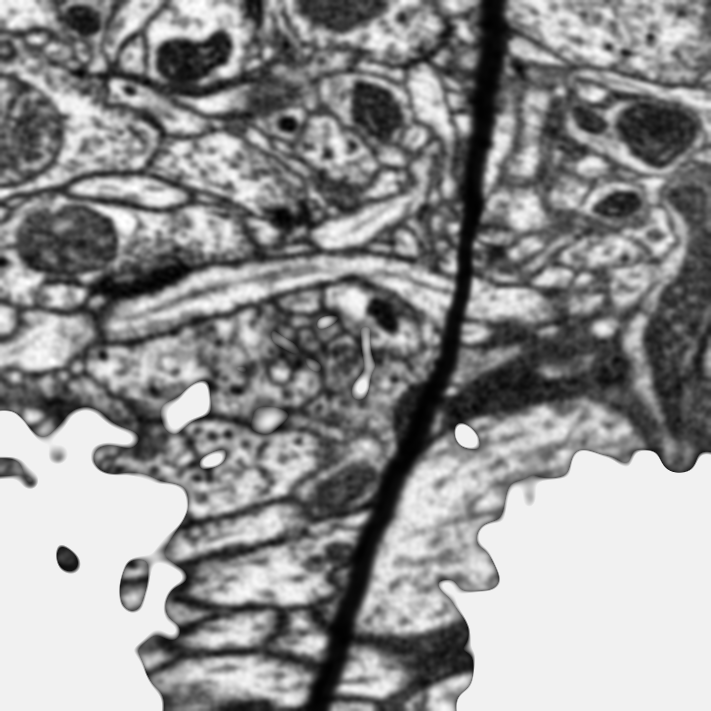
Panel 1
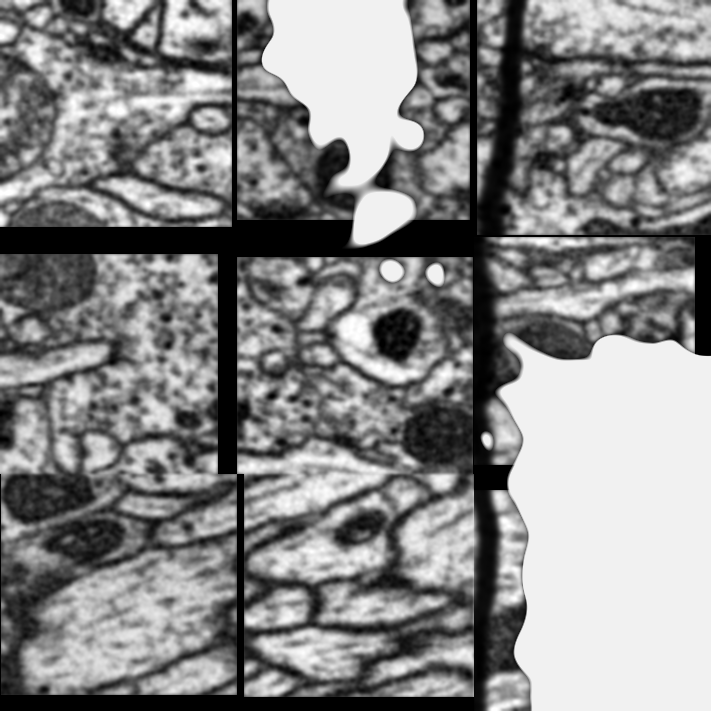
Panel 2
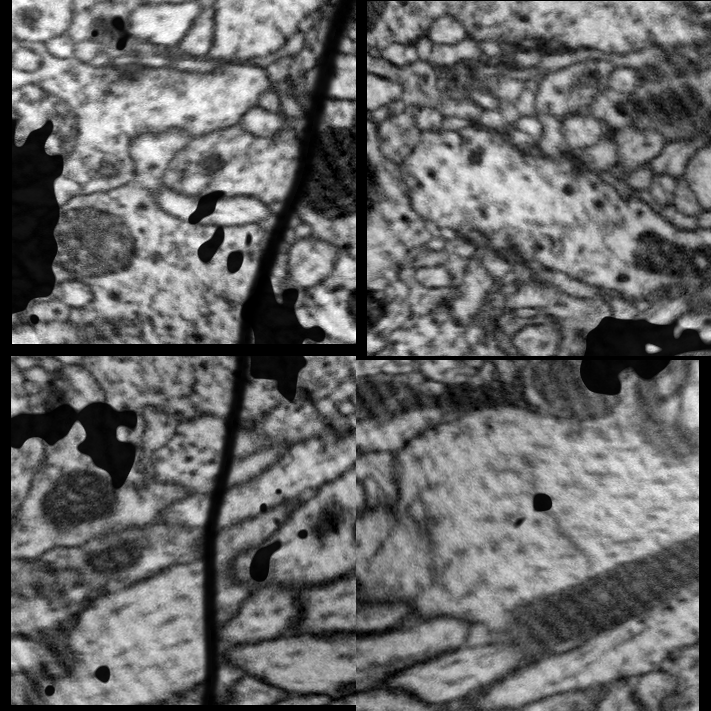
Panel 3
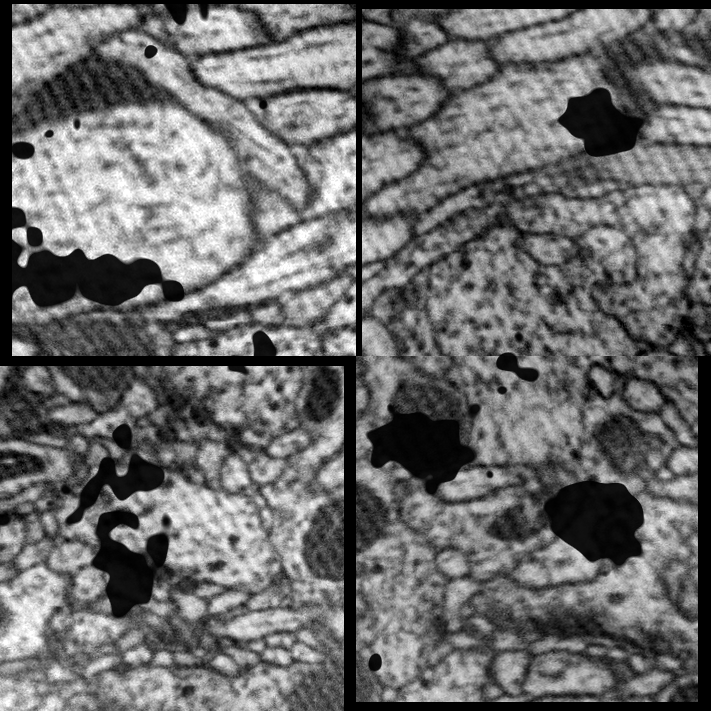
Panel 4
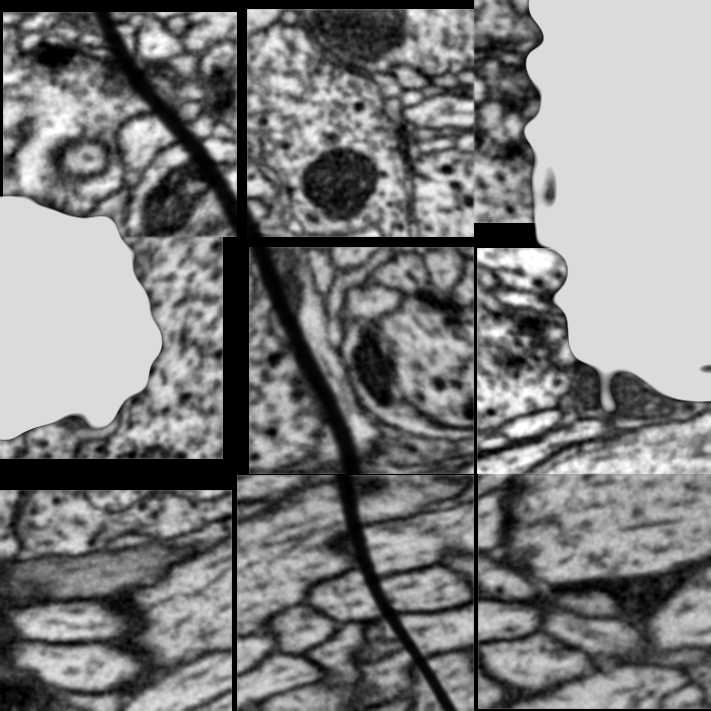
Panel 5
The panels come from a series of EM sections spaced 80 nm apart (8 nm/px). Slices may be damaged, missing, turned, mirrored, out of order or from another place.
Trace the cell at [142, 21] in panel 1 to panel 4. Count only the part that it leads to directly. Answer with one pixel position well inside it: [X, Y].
[557, 672]

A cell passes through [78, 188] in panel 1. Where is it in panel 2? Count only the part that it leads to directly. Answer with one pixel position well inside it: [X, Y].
[148, 197]

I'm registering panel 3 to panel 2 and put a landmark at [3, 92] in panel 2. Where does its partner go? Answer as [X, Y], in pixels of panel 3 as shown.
[27, 111]

